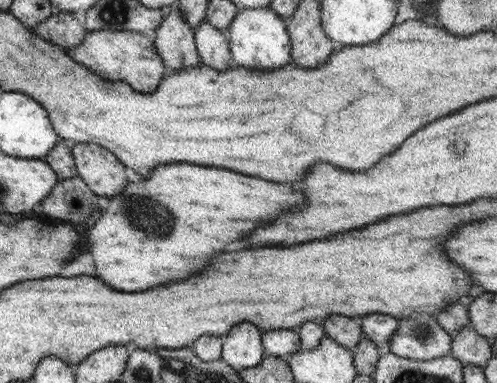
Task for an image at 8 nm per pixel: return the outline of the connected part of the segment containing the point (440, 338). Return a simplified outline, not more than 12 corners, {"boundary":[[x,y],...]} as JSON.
{"boundary":[[433,317],[399,321],[386,350],[413,361],[450,355]]}

